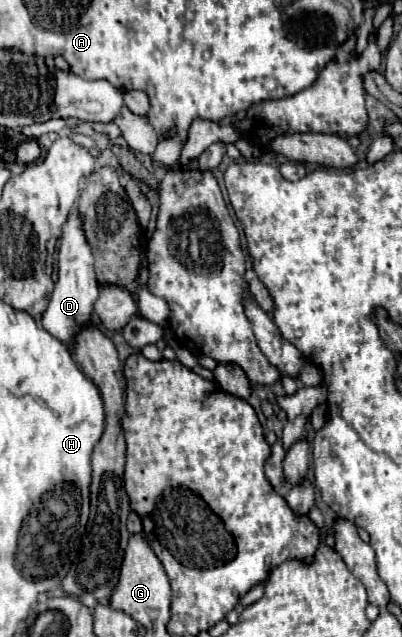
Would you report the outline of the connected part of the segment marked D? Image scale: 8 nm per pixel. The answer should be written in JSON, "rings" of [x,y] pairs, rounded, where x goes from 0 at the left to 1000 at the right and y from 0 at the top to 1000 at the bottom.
{"rings":[[[174,336],[154,355],[149,392],[144,392],[144,440],[134,443],[134,455],[119,465],[119,484],[104,493],[104,515],[114,515],[129,527],[154,534],[159,540],[179,540],[189,518],[219,502],[229,502],[229,480],[244,468],[244,440],[234,430],[234,399],[229,386],[214,377],[214,364],[204,355],[204,339]]]}

